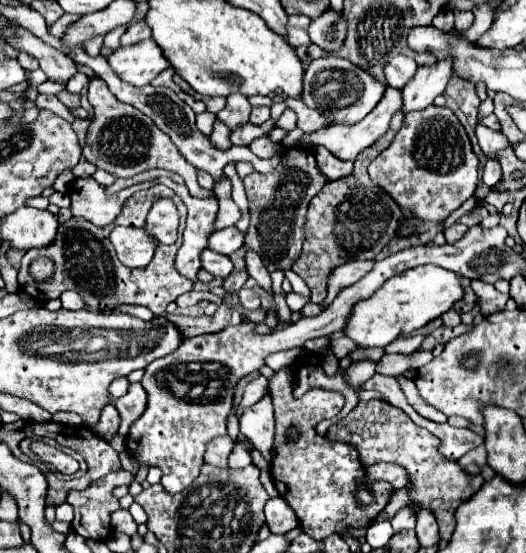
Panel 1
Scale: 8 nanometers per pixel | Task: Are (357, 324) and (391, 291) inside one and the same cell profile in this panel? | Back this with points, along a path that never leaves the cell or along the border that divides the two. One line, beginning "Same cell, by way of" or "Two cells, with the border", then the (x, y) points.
Same cell, by way of (373, 310)

